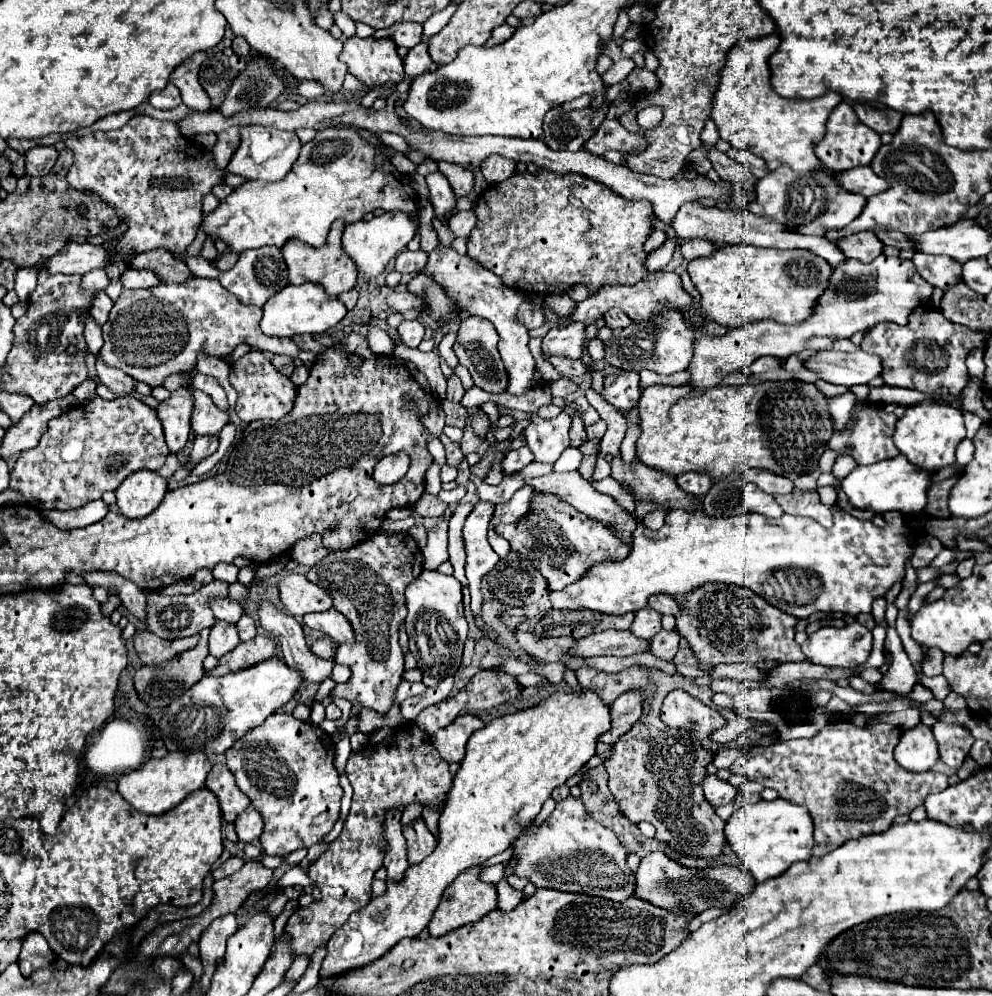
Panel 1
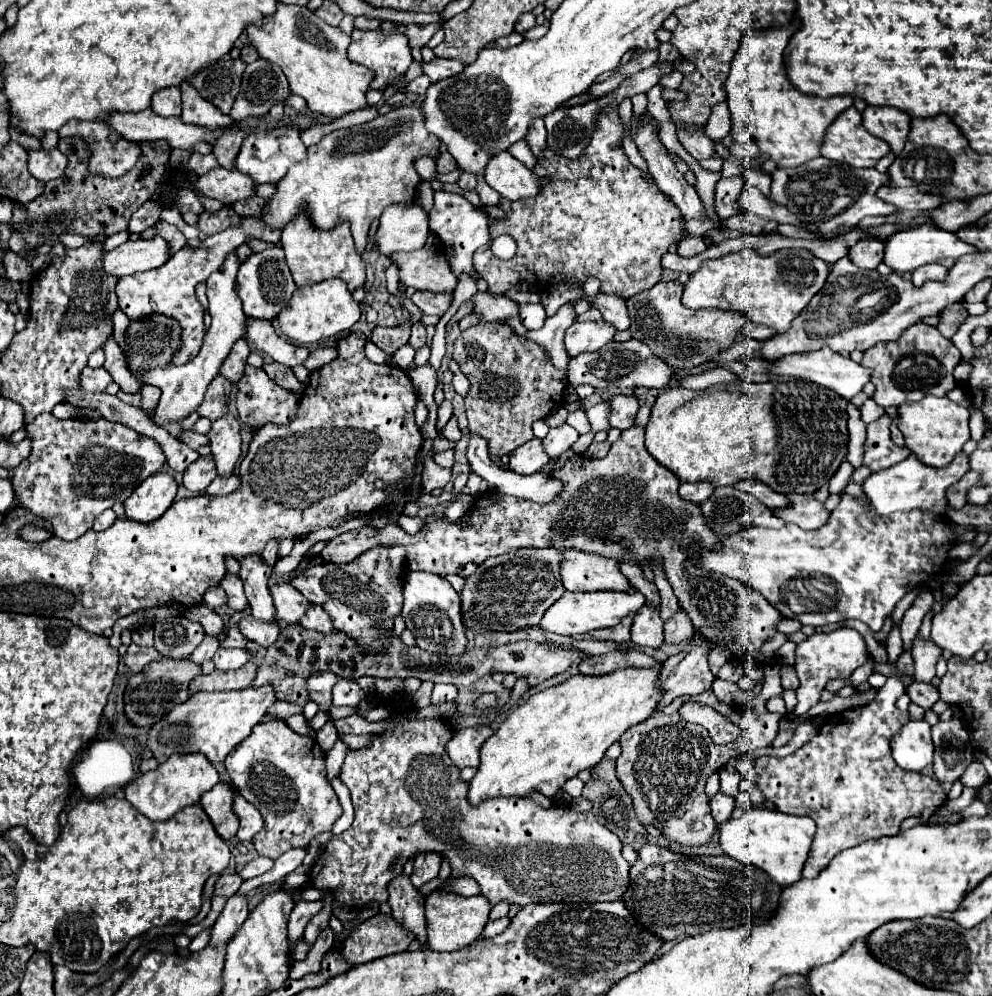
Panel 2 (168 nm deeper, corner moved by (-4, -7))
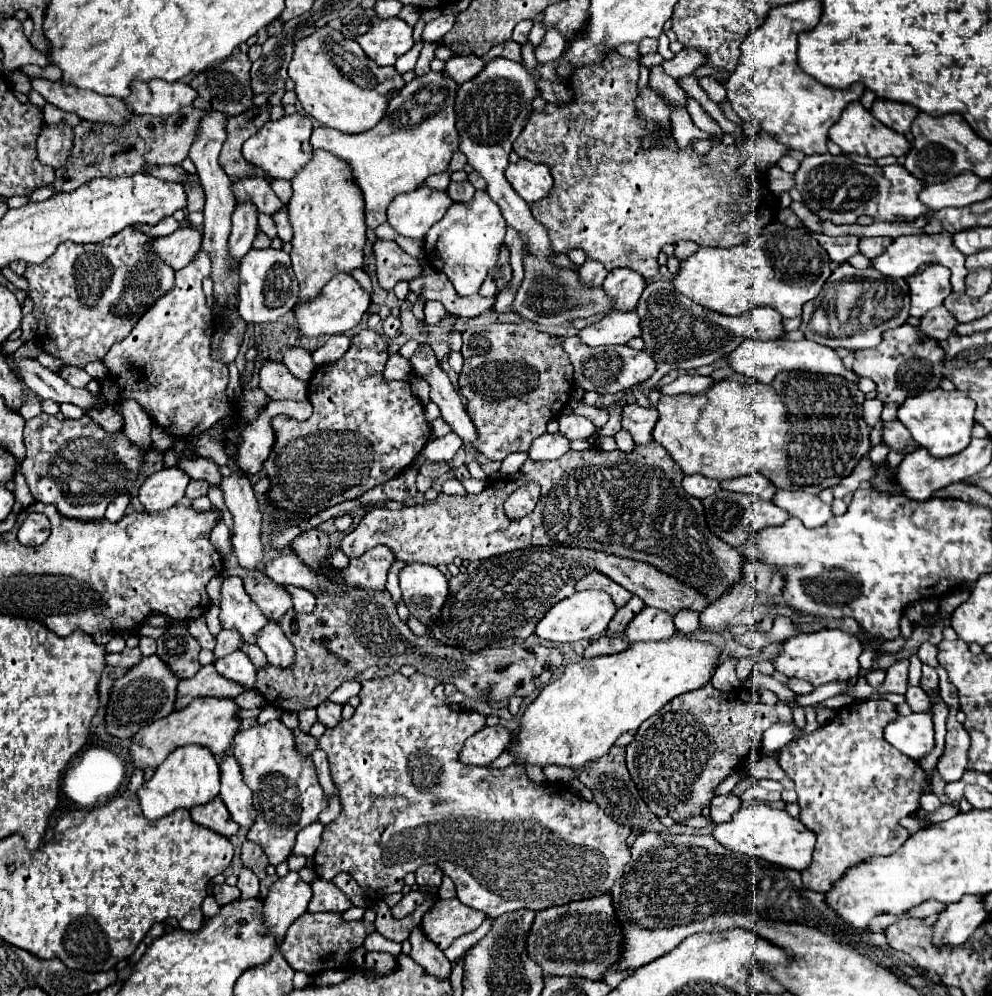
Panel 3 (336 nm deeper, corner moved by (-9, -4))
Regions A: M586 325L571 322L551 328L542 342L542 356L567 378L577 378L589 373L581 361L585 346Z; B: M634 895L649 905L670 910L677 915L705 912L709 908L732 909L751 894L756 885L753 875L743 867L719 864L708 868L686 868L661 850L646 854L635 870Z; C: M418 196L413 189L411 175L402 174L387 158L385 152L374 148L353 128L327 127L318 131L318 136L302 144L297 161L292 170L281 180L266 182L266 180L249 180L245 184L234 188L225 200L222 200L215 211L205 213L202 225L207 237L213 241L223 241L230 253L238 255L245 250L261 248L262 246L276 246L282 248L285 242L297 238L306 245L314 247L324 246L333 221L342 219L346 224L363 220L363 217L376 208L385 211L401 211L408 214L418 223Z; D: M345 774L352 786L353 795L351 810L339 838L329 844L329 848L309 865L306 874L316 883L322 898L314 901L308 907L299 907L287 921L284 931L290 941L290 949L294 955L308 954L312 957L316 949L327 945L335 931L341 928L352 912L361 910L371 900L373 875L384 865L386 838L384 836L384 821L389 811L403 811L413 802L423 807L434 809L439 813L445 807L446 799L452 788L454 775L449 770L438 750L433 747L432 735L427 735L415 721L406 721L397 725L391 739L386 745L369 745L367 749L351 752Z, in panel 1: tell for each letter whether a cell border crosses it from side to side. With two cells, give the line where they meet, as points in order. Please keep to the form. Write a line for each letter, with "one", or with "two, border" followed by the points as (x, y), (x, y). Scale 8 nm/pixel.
A: two, border (545, 358), (552, 354), (557, 354), (559, 356), (580, 359)
B: one
C: one
D: one

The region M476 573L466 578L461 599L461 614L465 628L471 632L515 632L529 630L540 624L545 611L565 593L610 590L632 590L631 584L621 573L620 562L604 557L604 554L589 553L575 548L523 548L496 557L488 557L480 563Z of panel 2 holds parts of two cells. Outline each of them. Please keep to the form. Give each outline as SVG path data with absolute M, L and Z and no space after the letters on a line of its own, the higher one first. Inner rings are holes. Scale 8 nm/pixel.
M523 548L480 563L476 573L466 578L461 599L465 628L471 632L515 632L540 624L545 611L565 593L560 574L560 550Z
M560 548L560 574L562 585L570 592L594 592L632 590L631 584L621 573L620 562L604 557L604 554L589 553L575 548Z

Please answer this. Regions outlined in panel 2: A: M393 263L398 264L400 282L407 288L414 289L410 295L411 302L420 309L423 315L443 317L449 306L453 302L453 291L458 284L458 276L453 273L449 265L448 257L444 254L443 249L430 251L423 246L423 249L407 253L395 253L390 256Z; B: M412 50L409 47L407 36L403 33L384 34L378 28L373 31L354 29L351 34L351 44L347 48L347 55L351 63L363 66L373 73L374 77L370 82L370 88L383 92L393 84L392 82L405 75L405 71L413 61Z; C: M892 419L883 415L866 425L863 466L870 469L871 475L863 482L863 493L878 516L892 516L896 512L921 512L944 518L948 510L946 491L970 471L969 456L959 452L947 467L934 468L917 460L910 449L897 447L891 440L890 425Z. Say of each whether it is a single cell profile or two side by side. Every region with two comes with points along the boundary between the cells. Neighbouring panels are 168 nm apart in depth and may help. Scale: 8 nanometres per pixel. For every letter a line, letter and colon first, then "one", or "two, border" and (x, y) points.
A: two, border (414, 290), (448, 293), (451, 296)
B: one
C: two, border (912, 454), (884, 469), (871, 472)

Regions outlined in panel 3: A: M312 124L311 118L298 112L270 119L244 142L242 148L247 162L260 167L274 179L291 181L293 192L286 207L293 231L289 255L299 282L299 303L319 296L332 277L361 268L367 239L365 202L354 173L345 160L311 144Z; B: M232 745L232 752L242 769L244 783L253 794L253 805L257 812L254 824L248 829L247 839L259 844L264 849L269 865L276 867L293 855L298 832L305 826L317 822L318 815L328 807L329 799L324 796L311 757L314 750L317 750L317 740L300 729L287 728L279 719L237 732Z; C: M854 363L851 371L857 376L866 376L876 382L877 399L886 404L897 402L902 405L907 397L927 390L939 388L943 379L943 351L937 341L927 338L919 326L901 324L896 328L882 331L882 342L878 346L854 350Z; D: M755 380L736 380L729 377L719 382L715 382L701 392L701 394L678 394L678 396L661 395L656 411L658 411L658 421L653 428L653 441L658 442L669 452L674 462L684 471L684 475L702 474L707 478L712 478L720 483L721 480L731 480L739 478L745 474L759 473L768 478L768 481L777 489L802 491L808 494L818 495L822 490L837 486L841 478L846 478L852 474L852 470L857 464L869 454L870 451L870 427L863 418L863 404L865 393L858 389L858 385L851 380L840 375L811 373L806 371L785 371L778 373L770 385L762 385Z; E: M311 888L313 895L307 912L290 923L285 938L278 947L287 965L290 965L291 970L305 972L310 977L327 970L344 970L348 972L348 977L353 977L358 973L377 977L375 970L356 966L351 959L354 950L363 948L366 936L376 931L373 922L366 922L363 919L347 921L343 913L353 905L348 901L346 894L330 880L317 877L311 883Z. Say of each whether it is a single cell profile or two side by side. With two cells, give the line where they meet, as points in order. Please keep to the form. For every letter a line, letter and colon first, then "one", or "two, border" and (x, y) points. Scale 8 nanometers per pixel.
A: two, border (314, 146), (310, 159), (291, 178), (291, 181)
B: two, border (291, 729), (296, 752), (300, 756), (310, 757)
C: one
D: one
E: two, border (307, 911), (339, 911), (342, 913)

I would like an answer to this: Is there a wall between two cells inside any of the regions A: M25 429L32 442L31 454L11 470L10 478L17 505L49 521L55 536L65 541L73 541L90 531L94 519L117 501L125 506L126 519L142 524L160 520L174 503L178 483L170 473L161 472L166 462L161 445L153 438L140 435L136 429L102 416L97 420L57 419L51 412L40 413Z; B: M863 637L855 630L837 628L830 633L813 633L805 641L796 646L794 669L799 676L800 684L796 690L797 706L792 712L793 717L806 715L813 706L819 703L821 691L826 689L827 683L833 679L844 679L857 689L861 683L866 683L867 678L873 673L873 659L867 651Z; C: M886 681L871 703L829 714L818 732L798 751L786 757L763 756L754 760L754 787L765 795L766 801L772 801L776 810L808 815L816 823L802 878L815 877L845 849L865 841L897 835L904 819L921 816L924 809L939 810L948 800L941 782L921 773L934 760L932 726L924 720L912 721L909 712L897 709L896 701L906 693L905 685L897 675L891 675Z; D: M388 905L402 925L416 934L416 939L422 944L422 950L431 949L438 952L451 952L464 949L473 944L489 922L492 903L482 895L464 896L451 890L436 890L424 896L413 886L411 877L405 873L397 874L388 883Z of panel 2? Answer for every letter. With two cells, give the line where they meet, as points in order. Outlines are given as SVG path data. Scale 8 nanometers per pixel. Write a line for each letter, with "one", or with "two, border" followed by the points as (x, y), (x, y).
A: two, border (160, 472), (156, 472), (146, 478), (121, 501)
B: two, border (870, 659), (858, 667), (849, 678)
C: two, border (909, 719), (890, 740), (891, 756), (902, 768), (920, 772)
D: two, border (426, 896), (424, 914), (425, 943), (427, 947)

